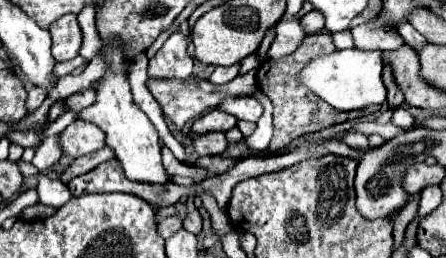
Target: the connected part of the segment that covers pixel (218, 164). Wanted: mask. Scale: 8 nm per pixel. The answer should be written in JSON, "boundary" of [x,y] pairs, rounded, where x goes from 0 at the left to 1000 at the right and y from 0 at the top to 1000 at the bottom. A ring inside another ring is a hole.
{"boundary":[[[478,601],[478,609],[451,609],[442,616],[442,632],[460,655],[469,655],[478,678],[496,678],[504,671],[509,655],[522,647],[522,616],[496,616],[491,601]]]}

